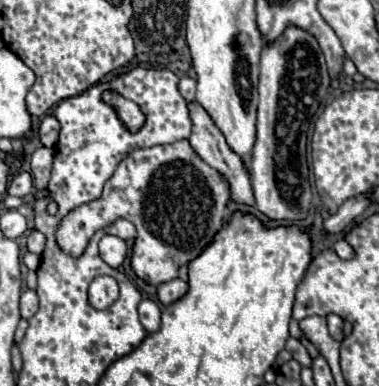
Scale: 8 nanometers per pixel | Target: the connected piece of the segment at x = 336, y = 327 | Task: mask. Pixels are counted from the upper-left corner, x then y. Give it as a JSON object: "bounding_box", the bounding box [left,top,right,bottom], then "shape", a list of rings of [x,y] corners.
{"bounding_box":[328,315,344,341],"shape":[[[328,315],[328,331],[336,341],[344,339],[344,331],[342,331],[342,319],[338,315]]]}

